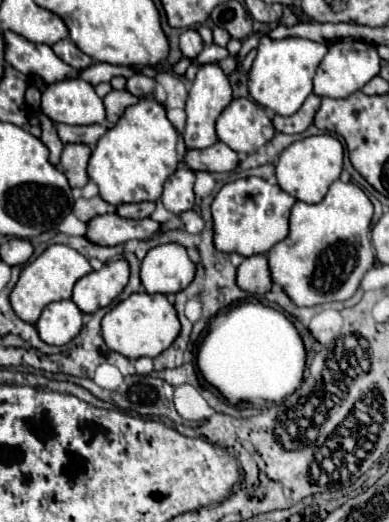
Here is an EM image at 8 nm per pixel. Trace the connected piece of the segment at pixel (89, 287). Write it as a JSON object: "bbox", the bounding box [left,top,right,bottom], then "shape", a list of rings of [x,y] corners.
{"bbox":[71,258,129,314],"shape":[[[113,258],[101,270],[83,276],[75,284],[71,300],[83,314],[93,314],[109,306],[123,292],[127,280],[129,264],[123,258]]]}

